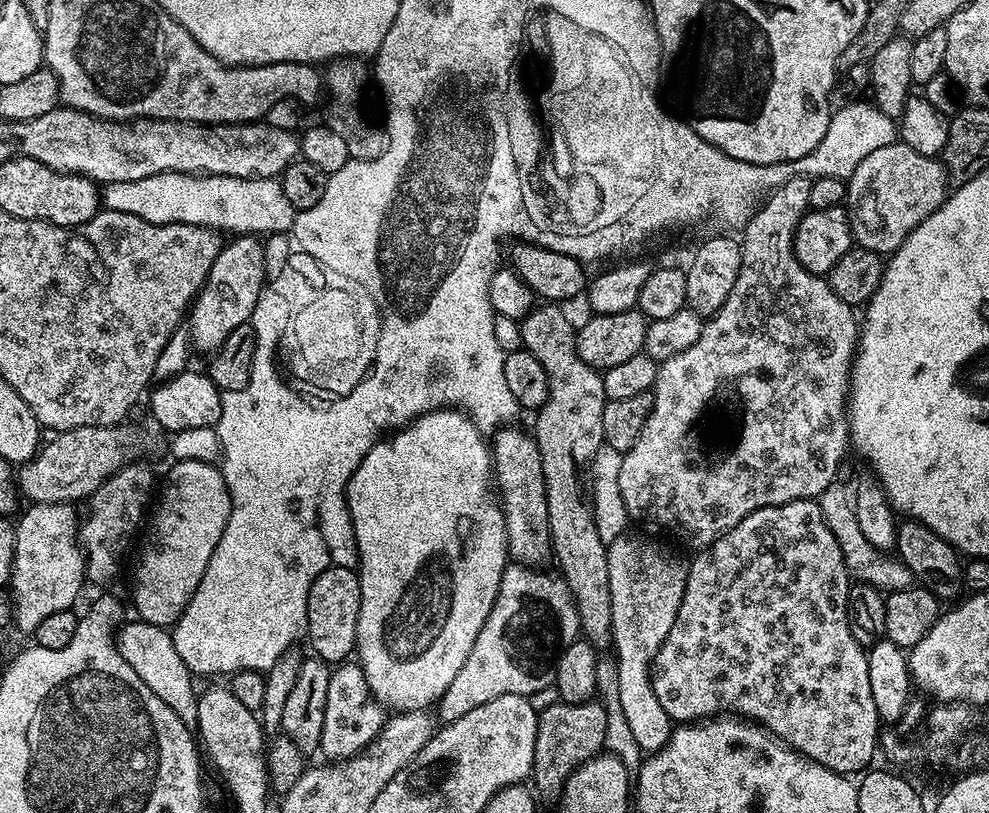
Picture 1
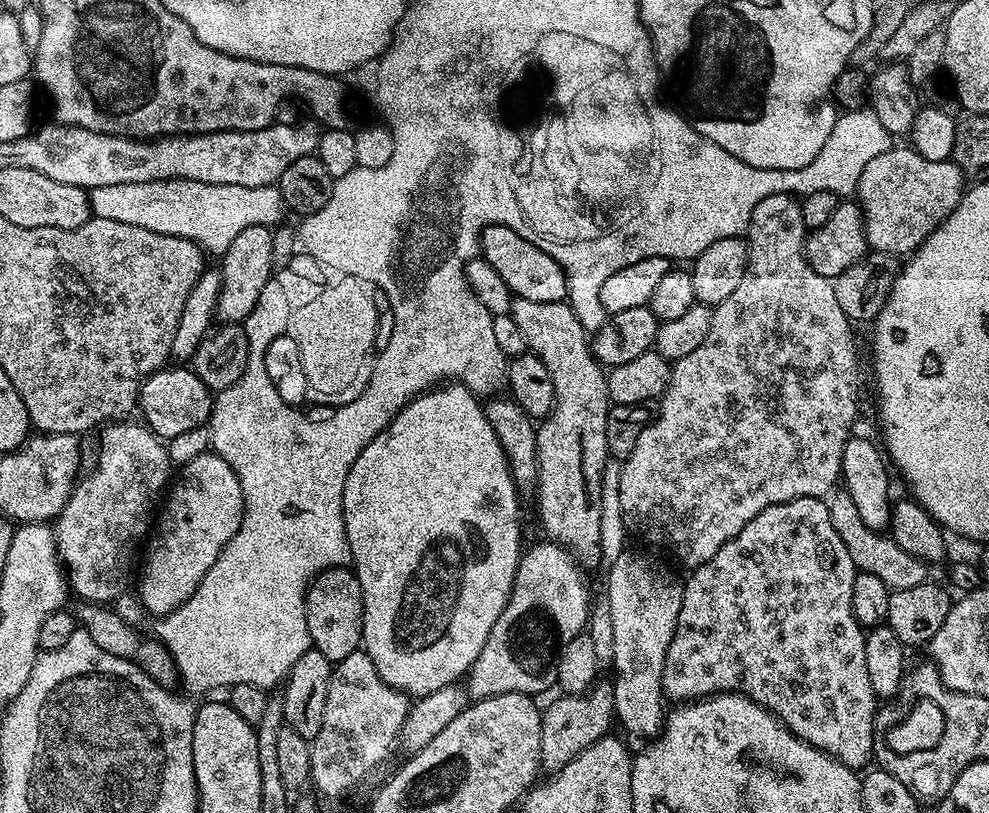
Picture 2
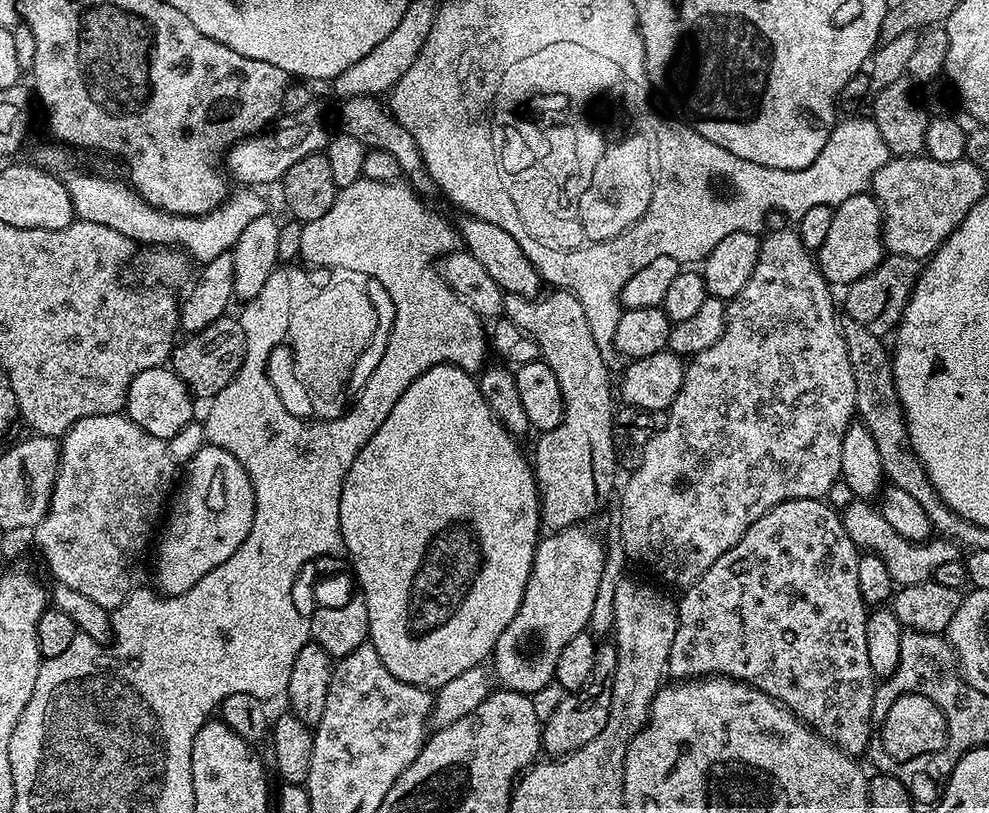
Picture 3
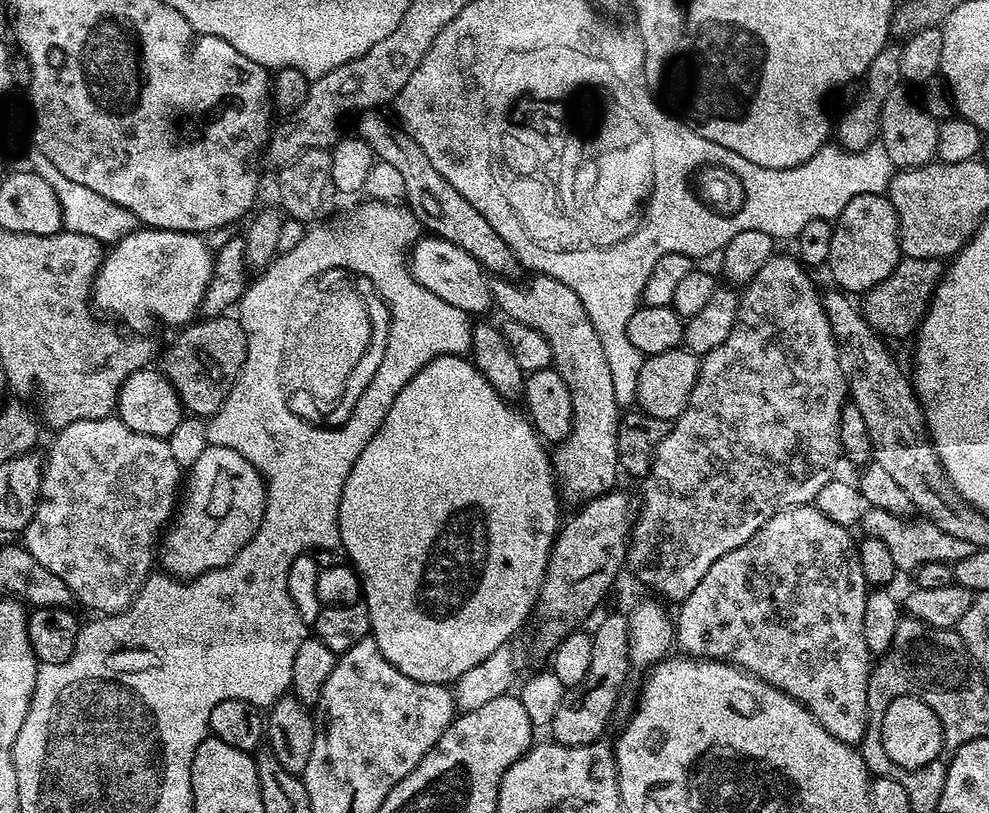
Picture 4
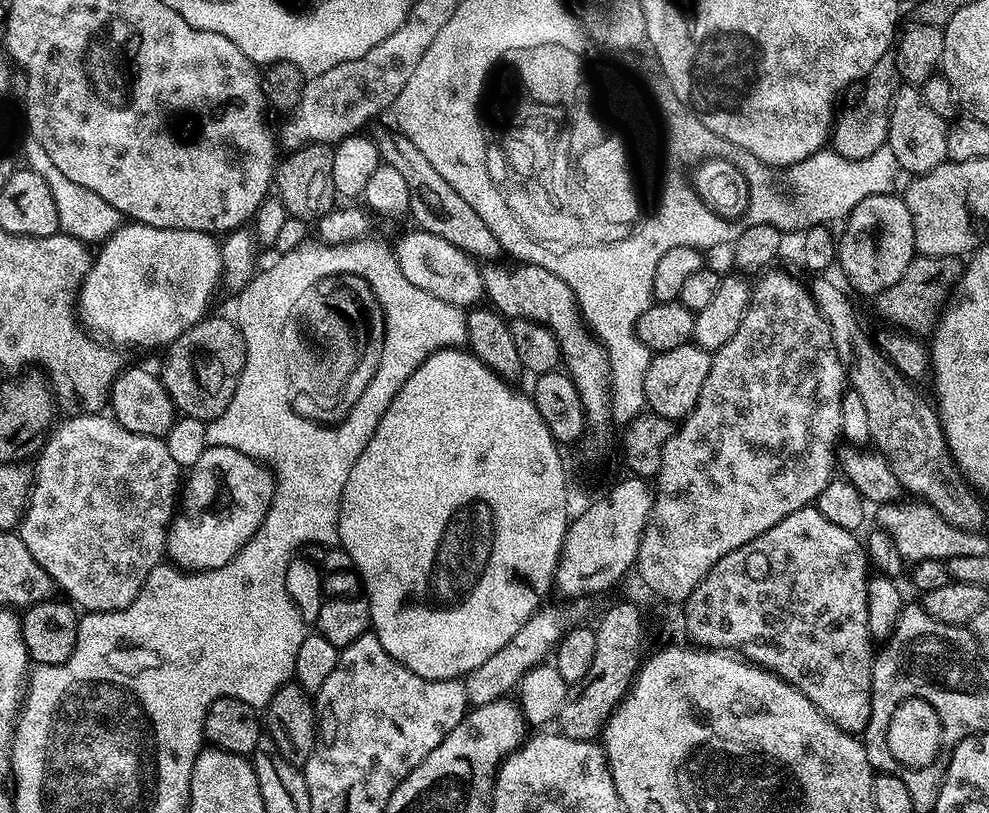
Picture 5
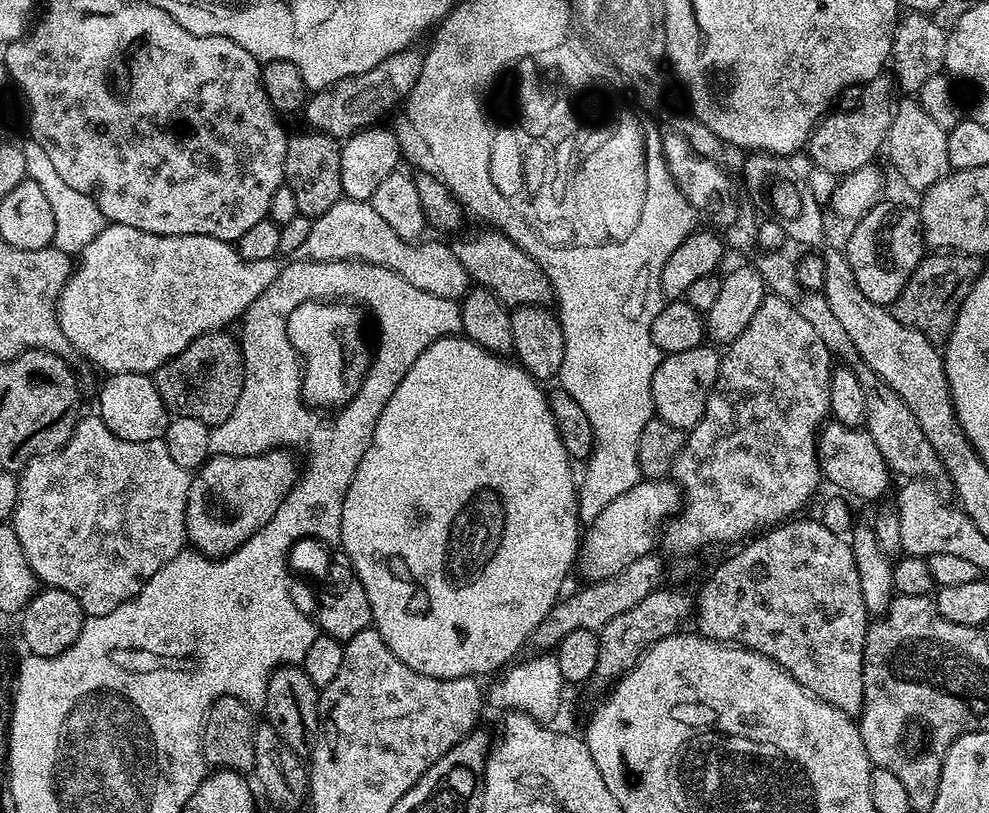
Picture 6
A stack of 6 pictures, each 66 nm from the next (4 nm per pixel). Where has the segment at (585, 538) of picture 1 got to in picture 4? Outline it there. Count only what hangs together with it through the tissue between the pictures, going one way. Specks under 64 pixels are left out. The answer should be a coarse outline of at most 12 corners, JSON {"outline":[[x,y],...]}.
{"outline":[[532,274],[492,302],[534,326],[574,402],[551,453],[565,501],[617,487],[606,350],[582,298]]}

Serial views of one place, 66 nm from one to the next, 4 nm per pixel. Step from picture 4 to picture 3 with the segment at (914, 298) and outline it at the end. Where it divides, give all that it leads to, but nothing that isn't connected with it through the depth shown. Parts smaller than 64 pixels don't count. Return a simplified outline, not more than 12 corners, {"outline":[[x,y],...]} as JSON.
{"outline":[[885,255],[847,285],[843,311],[887,337],[904,316],[921,267]]}

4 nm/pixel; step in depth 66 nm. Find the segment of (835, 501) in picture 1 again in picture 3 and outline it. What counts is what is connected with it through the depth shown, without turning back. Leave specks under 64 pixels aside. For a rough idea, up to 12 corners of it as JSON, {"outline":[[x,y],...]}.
{"outline":[[856,498],[842,519],[861,553],[886,562],[893,585],[932,579],[958,548],[947,538],[915,544]]}

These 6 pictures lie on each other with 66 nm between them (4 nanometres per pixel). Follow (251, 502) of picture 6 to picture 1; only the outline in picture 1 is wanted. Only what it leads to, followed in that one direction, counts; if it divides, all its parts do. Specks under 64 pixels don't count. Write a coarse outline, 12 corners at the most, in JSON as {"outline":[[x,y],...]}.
{"outline":[[215,463],[171,465],[132,580],[135,615],[175,625],[232,499]]}

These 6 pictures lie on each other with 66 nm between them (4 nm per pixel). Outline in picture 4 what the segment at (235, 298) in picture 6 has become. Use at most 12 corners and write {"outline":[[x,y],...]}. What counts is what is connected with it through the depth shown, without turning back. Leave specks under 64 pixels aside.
{"outline":[[137,227],[107,249],[91,303],[136,334],[197,319],[203,235]]}

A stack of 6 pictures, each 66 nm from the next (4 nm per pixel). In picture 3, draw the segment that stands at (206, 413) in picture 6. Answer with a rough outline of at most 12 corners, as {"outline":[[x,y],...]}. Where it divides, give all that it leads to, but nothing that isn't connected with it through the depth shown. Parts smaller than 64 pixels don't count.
{"outline":[[226,314],[181,339],[170,367],[193,397],[217,396],[246,354]]}

